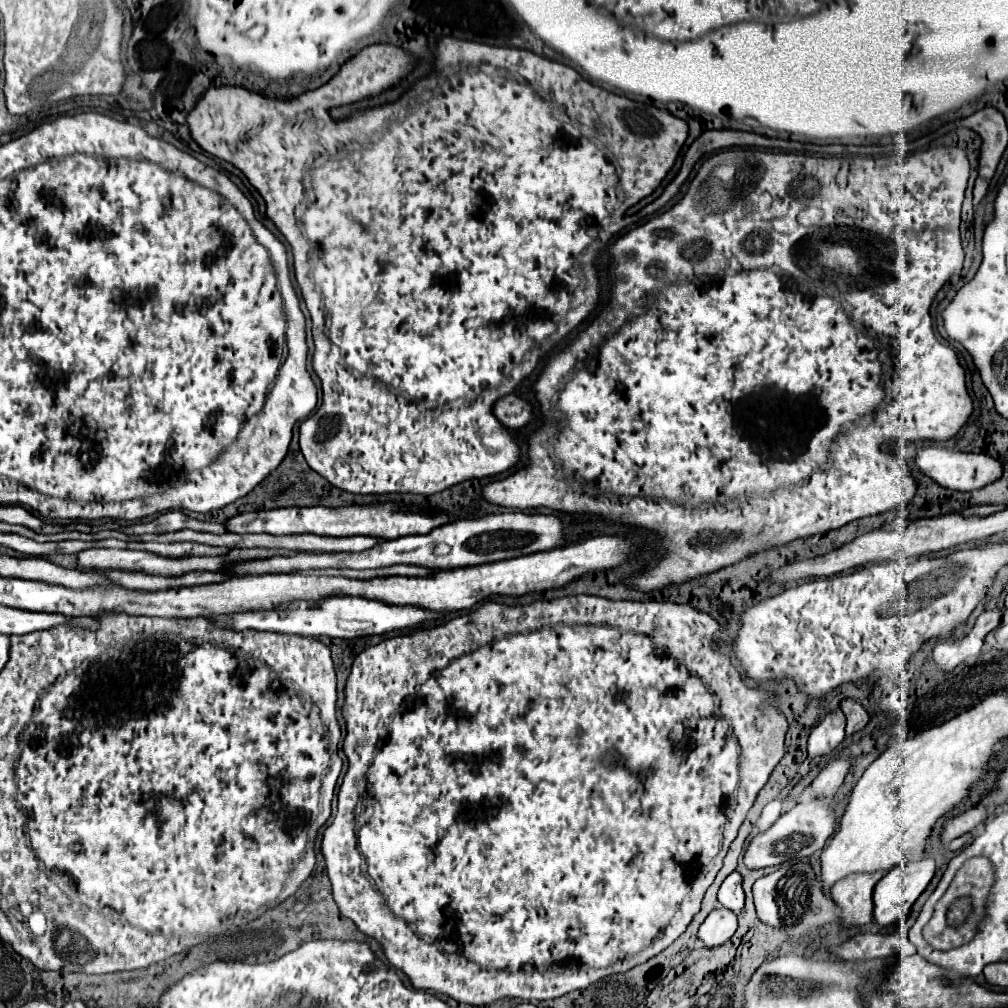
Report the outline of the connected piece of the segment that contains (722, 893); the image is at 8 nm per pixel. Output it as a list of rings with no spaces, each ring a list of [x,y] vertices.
[[[732,872],[730,876],[726,876],[726,880],[722,882],[720,890],[718,890],[718,902],[732,910],[732,912],[740,912],[744,908],[744,892],[742,892],[742,876],[738,872]]]

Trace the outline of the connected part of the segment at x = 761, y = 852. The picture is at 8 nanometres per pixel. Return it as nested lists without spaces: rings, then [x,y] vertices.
[[[808,800],[796,804],[792,810],[782,814],[770,830],[756,836],[750,846],[744,852],[744,864],[750,870],[778,866],[784,862],[790,862],[794,858],[808,858],[810,854],[822,850],[826,846],[826,840],[832,836],[836,826],[834,810],[828,800]]]

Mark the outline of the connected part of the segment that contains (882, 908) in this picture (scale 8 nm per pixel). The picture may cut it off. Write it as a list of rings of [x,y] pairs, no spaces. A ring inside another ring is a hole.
[[[928,858],[928,860],[896,866],[888,874],[884,874],[874,888],[874,922],[878,926],[892,926],[894,922],[904,922],[912,910],[912,904],[930,884],[934,876],[934,868],[936,868],[934,858]]]

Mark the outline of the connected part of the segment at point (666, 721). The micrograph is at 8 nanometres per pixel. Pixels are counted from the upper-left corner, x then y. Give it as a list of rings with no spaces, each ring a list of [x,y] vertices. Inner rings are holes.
[[[574,596],[560,598],[560,604],[556,600],[532,602],[528,606],[486,602],[476,612],[460,614],[444,624],[418,628],[410,634],[394,636],[362,650],[356,656],[344,686],[342,716],[346,722],[344,754],[348,758],[348,772],[340,786],[336,818],[324,830],[322,840],[326,872],[340,914],[350,918],[360,932],[376,938],[386,952],[388,962],[400,968],[414,988],[436,990],[466,1004],[492,1004],[504,998],[540,1002],[558,998],[572,990],[584,990],[610,974],[626,972],[666,950],[700,912],[702,896],[722,868],[722,858],[726,856],[730,842],[736,838],[746,812],[754,804],[756,794],[766,784],[774,766],[784,756],[784,734],[788,730],[784,714],[770,704],[770,694],[758,688],[748,688],[740,680],[736,668],[714,644],[720,632],[722,626],[714,618],[684,604],[656,600],[610,602],[598,596]],[[588,622],[596,622],[592,626],[616,628],[576,628],[576,624]],[[552,624],[572,624],[572,628],[552,628]],[[628,650],[636,650],[640,664],[628,672],[628,680],[622,680]],[[656,692],[662,692],[662,708],[652,708]],[[358,802],[358,840],[370,840],[370,844],[376,840],[376,848],[392,848],[392,876],[386,876],[378,868],[372,878],[362,874],[362,854],[360,848],[356,848]]]

